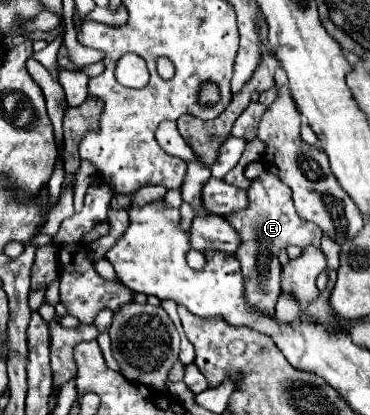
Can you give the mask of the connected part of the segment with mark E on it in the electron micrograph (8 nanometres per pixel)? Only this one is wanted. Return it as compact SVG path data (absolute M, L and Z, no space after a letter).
M267 170L259 178L251 180L251 184L247 188L247 198L249 198L249 206L227 214L225 220L235 228L235 232L241 238L239 248L233 256L241 264L241 272L243 272L243 280L245 280L245 298L255 312L259 312L263 316L273 316L275 304L281 294L279 252L291 244L299 246L299 248L305 248L305 246L319 248L323 232L317 224L311 224L311 222L305 222L299 218L295 204L293 204L291 188L285 186L275 174L271 174Z

